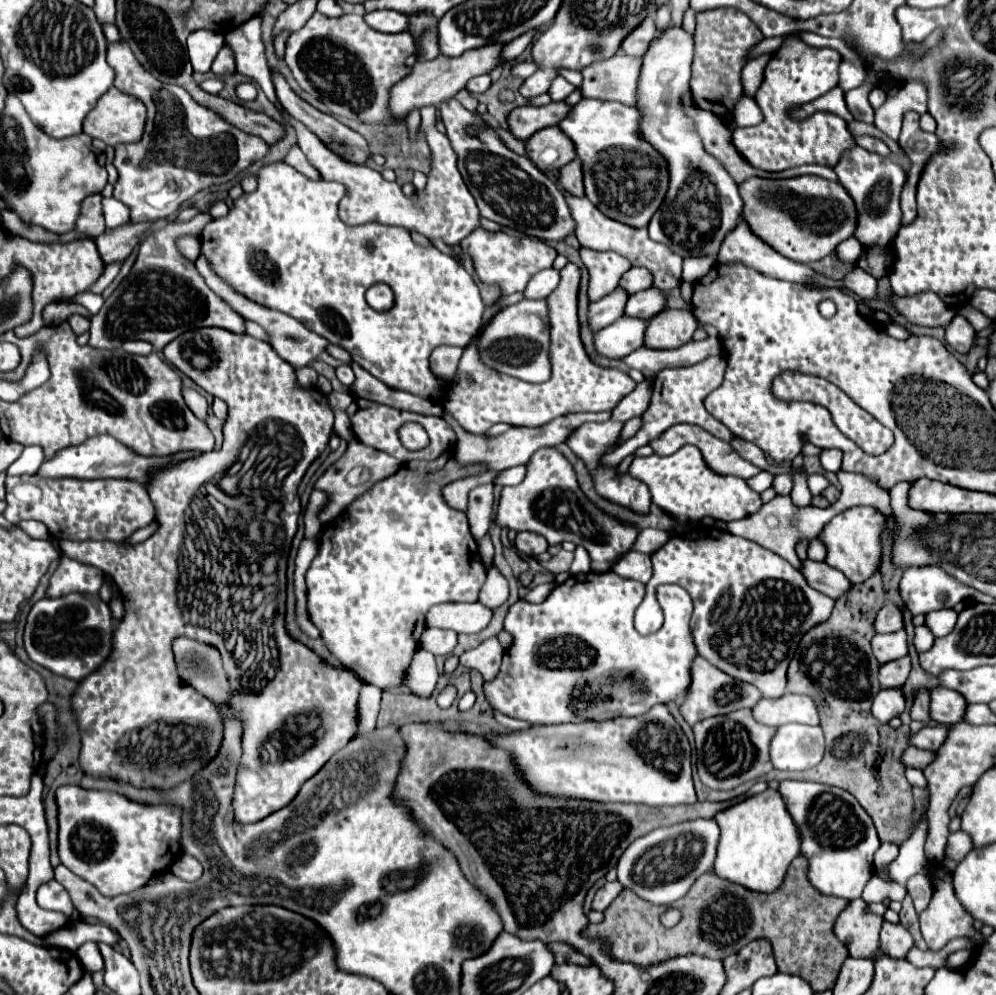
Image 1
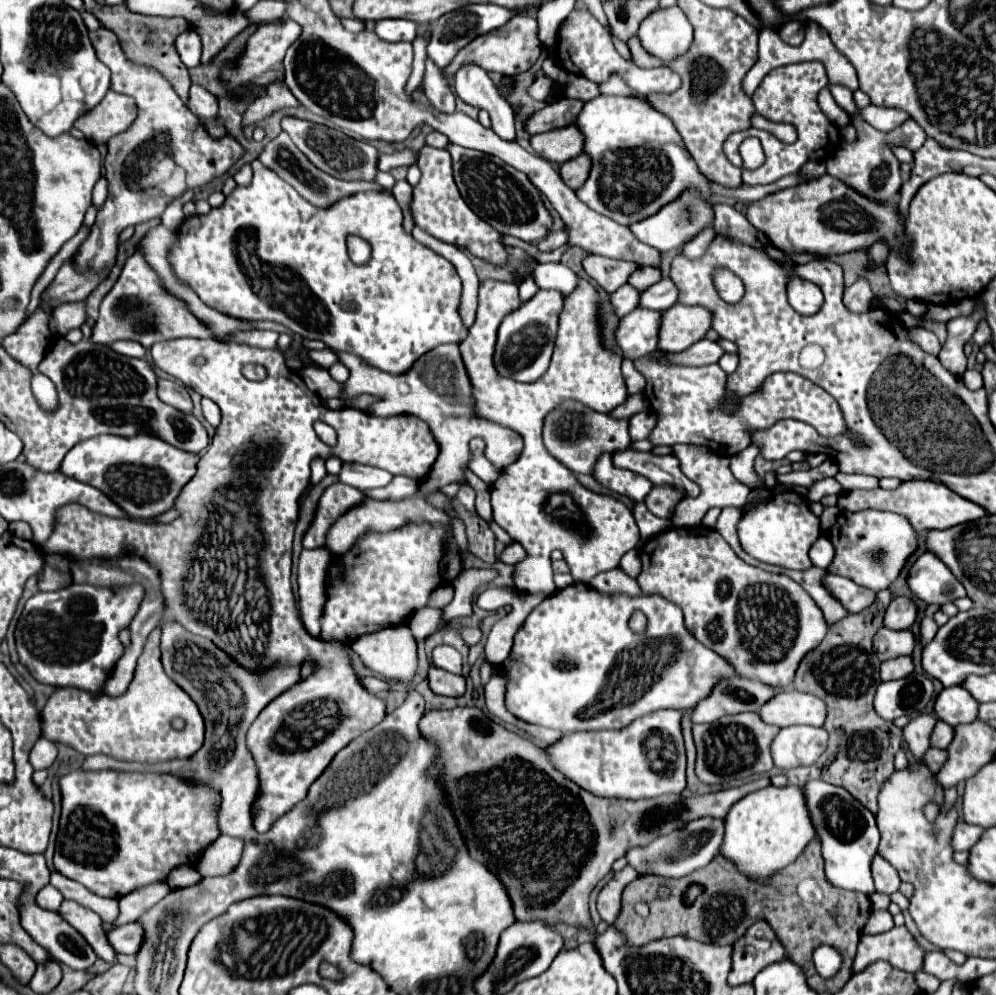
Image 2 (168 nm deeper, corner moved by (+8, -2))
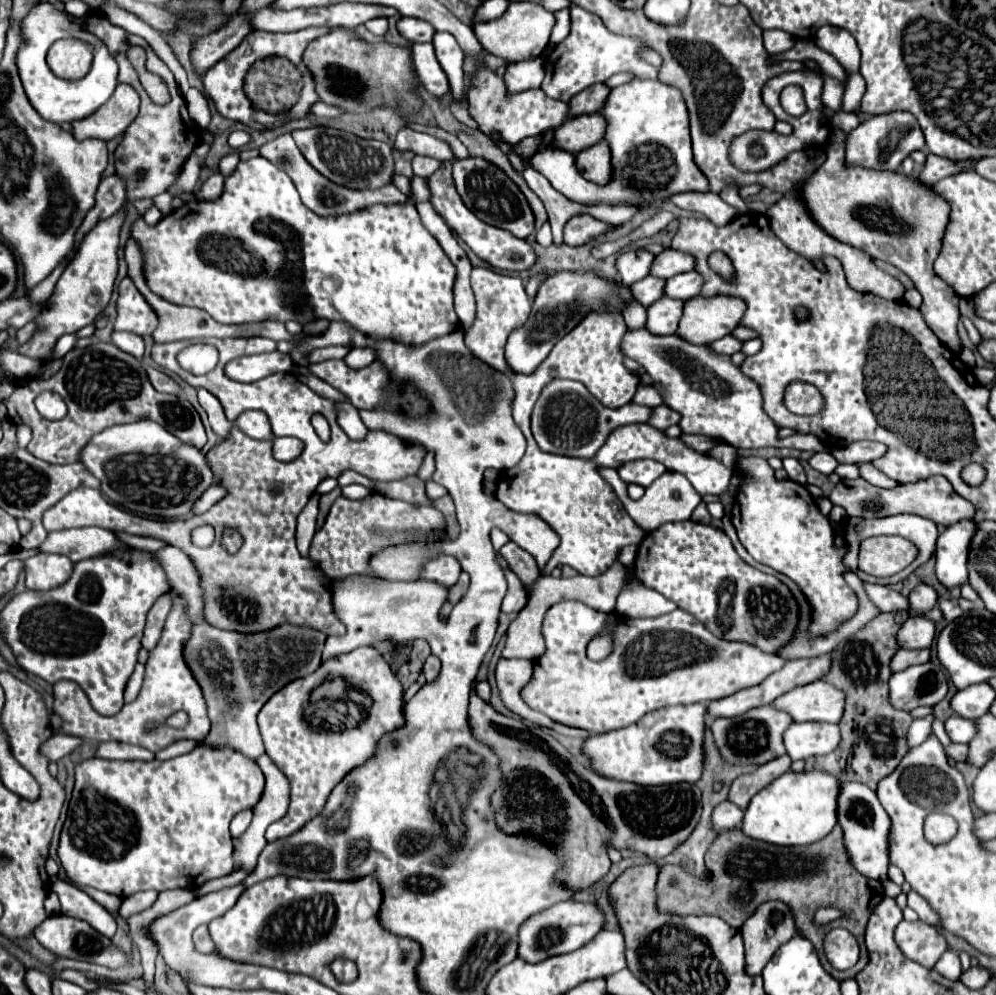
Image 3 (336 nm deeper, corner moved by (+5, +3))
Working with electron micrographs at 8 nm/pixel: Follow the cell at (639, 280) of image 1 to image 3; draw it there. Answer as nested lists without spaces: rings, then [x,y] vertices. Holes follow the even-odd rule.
[[[667,248],[659,256],[655,256],[655,262],[651,266],[651,274],[659,278],[671,278],[683,272],[691,272],[695,266],[695,258],[687,252]]]

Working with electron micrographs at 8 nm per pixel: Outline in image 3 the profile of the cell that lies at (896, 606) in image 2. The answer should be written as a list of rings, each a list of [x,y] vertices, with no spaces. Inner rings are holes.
[[[919,584],[911,590],[909,602],[911,602],[911,614],[913,616],[923,616],[923,612],[927,612],[935,606],[937,592],[929,584]]]

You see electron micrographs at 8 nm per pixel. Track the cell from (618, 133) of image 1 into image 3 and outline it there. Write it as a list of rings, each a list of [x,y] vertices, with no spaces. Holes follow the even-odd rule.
[[[635,78],[623,86],[611,90],[601,114],[607,118],[605,140],[613,154],[613,178],[607,186],[595,186],[585,180],[569,152],[548,147],[539,148],[531,158],[533,168],[544,175],[553,188],[565,198],[581,204],[653,204],[679,192],[707,192],[707,178],[693,162],[691,138],[689,138],[689,112],[683,102],[683,94],[675,86],[667,86],[659,80]]]

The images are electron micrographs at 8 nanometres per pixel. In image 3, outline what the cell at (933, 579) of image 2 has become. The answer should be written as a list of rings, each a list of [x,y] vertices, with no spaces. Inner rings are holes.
[[[973,520],[957,522],[945,528],[937,540],[937,578],[943,586],[953,588],[968,581],[967,560],[971,538],[975,536],[977,524]]]

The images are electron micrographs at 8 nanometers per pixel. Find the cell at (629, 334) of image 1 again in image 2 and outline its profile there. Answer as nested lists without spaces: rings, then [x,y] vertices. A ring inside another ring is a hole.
[[[634,309],[632,313],[628,313],[620,319],[614,339],[620,345],[624,357],[634,361],[634,359],[640,359],[640,357],[656,351],[660,315],[662,313],[658,313],[658,311]]]

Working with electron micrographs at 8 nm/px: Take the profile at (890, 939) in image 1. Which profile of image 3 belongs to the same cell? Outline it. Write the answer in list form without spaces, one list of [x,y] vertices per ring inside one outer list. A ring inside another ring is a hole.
[[[903,920],[895,930],[895,940],[909,958],[921,962],[927,968],[933,968],[939,956],[949,948],[945,936],[937,928],[919,920]]]

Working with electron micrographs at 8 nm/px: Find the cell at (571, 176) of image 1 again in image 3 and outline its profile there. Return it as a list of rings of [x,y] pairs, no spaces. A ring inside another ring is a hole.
[[[605,140],[581,150],[575,156],[575,164],[581,176],[589,182],[605,186],[611,180],[611,150]]]

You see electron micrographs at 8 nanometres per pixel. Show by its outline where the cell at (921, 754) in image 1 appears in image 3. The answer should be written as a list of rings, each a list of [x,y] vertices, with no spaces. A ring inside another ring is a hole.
[[[951,744],[949,748],[945,748],[945,752],[953,762],[965,762],[967,760],[967,744]]]

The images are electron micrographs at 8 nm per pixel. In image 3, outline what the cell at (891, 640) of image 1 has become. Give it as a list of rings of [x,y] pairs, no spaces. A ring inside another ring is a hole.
[[[911,616],[897,632],[897,640],[901,648],[929,648],[935,640],[935,622]]]

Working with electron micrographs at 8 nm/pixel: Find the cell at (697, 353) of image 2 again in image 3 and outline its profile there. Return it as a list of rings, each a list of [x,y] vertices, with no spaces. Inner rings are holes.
[[[729,334],[729,336],[723,336],[721,340],[715,340],[715,342],[709,344],[709,346],[711,346],[715,352],[719,352],[719,354],[731,356],[731,354],[735,354],[735,352],[739,352],[739,350],[743,348],[743,342]]]

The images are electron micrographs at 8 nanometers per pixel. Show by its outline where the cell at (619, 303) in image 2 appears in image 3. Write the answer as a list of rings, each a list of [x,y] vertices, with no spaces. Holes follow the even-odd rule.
[[[647,276],[639,282],[635,282],[631,286],[631,292],[635,296],[635,300],[639,304],[643,304],[645,308],[651,306],[655,300],[659,300],[665,294],[665,278],[655,278],[655,276]]]

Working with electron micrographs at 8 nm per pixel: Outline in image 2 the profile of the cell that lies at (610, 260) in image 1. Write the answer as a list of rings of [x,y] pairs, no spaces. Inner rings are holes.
[[[588,255],[584,261],[584,271],[608,293],[616,291],[620,285],[628,281],[632,271],[638,269],[636,263],[630,261],[618,261],[610,257],[600,257],[600,255]]]

